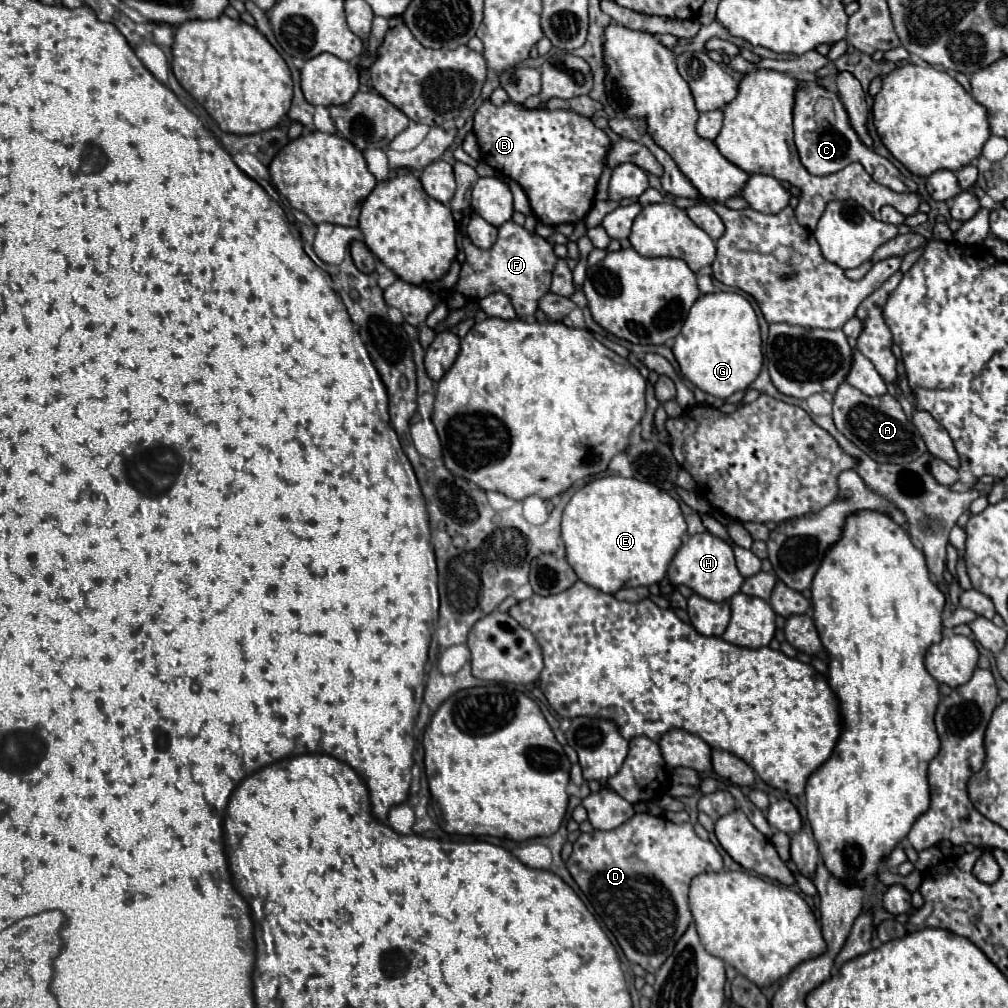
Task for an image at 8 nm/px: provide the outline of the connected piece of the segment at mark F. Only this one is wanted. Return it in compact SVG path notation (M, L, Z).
M507 221L499 227L499 237L495 245L487 251L477 249L465 237L465 263L461 267L459 281L455 291L465 295L467 299L483 299L491 293L505 293L511 297L511 303L519 317L533 315L537 311L537 301L549 291L551 273L557 263L557 255L553 251L553 243L543 239L541 235L527 231L525 227Z

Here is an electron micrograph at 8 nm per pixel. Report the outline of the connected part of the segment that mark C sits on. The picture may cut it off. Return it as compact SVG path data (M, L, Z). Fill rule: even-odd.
M809 79L809 81L799 81L797 91L795 91L795 107L793 107L793 129L795 129L795 145L797 145L797 153L799 159L803 163L803 167L811 173L811 175L831 175L841 171L843 167L847 167L849 163L861 163L867 173L881 185L893 189L893 191L917 191L917 183L913 179L907 179L899 173L899 169L889 163L885 157L881 157L879 153L875 153L873 149L869 149L859 135L855 133L855 129L849 123L849 115L847 109L843 107L843 101L839 99L839 93L825 89L817 79ZM821 95L831 95L831 101L835 105L835 115L837 121L833 125L827 127L819 127L813 119L813 107L817 97Z

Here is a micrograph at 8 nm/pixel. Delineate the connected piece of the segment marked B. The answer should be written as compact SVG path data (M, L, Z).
M485 101L475 113L473 133L481 149L481 161L497 169L499 173L515 179L523 187L537 221L555 227L561 223L577 223L585 219L593 205L597 179L605 167L607 149L611 147L609 137L601 129L597 129L591 119L563 109L519 109L515 103L495 107Z

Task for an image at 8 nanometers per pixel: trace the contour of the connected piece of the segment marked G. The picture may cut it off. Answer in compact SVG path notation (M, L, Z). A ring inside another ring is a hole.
M731 291L701 295L693 303L681 333L675 337L673 355L681 375L713 397L725 399L735 391L747 389L763 367L759 323L751 303Z

